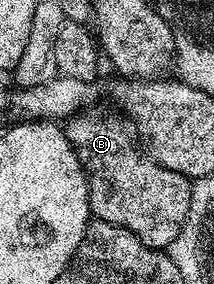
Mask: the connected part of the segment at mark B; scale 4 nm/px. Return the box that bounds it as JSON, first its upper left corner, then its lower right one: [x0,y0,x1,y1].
[64,111,192,250]

